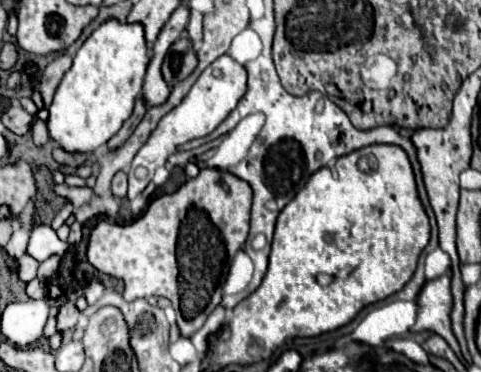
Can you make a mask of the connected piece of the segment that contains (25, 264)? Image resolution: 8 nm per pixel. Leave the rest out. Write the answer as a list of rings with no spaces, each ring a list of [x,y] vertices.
[[[24,254],[18,262],[18,276],[26,284],[37,277],[39,262],[37,262],[33,257]]]

